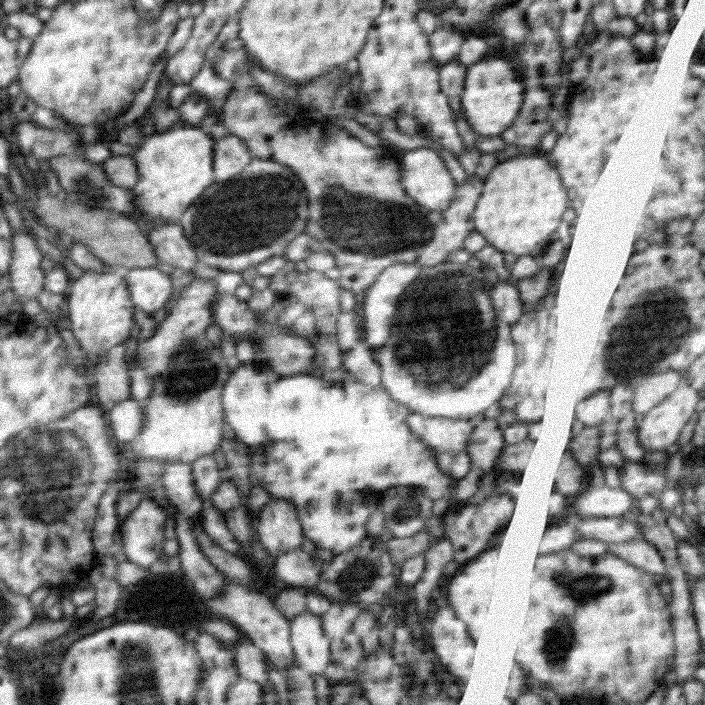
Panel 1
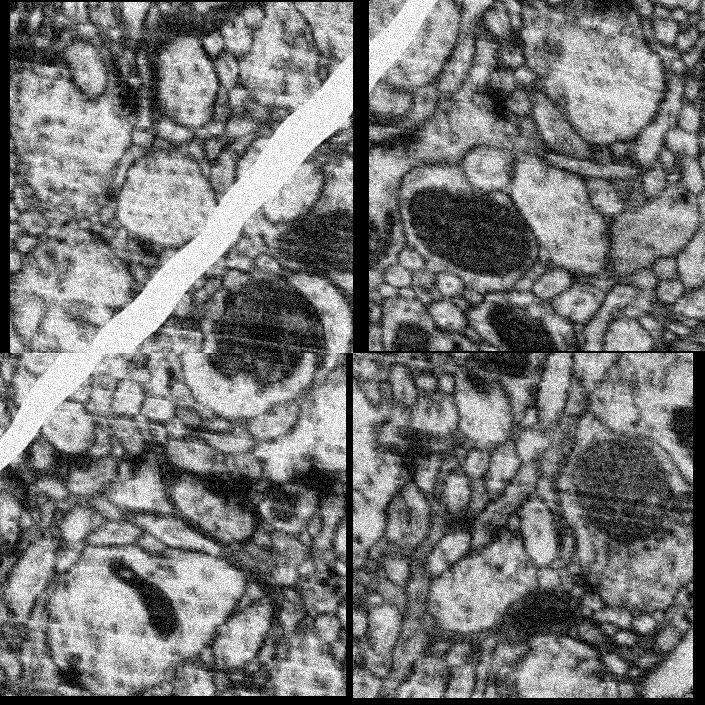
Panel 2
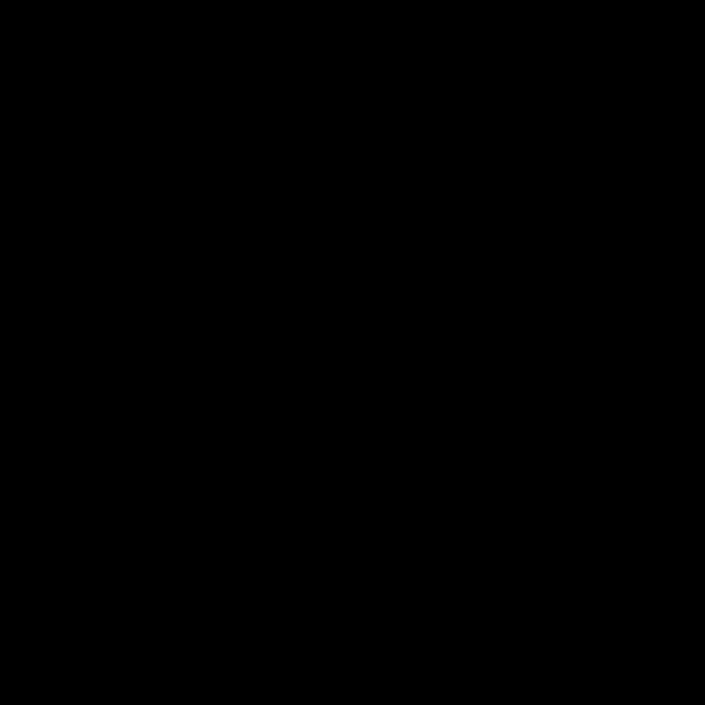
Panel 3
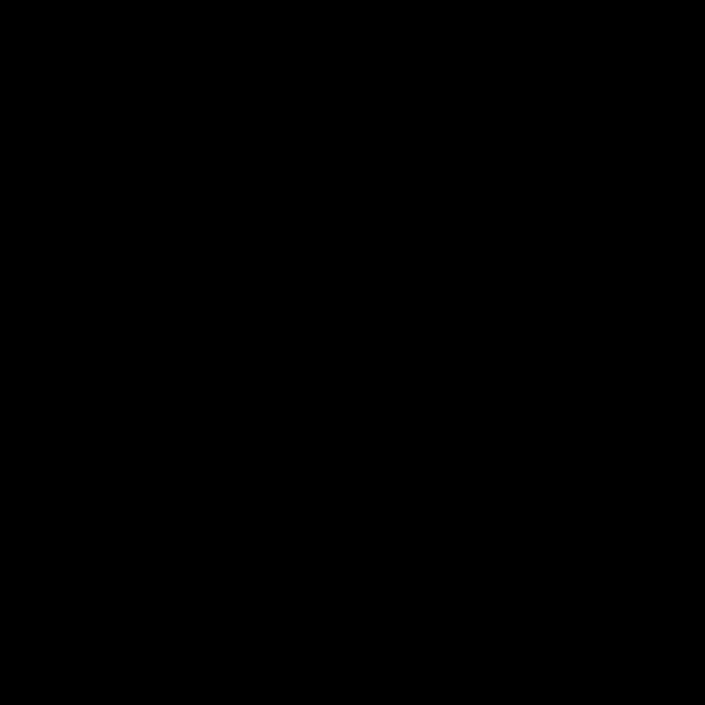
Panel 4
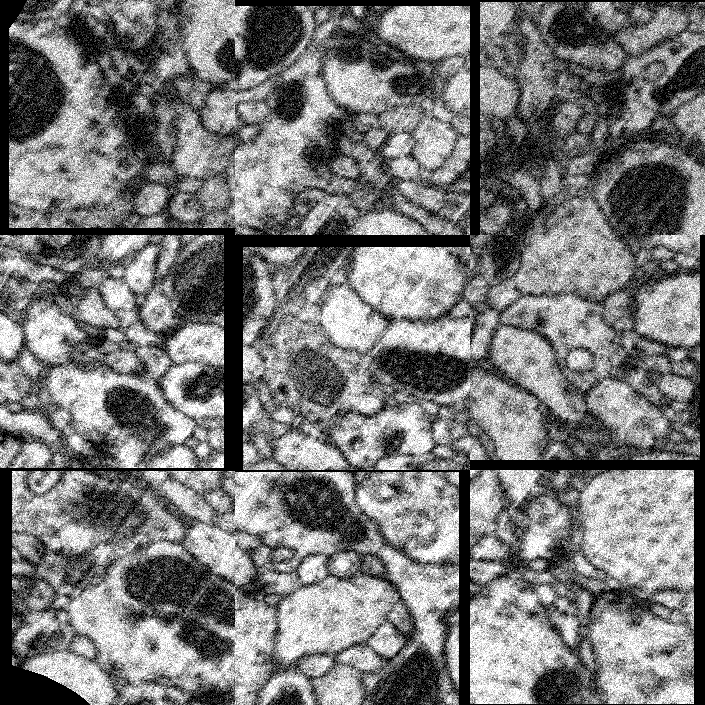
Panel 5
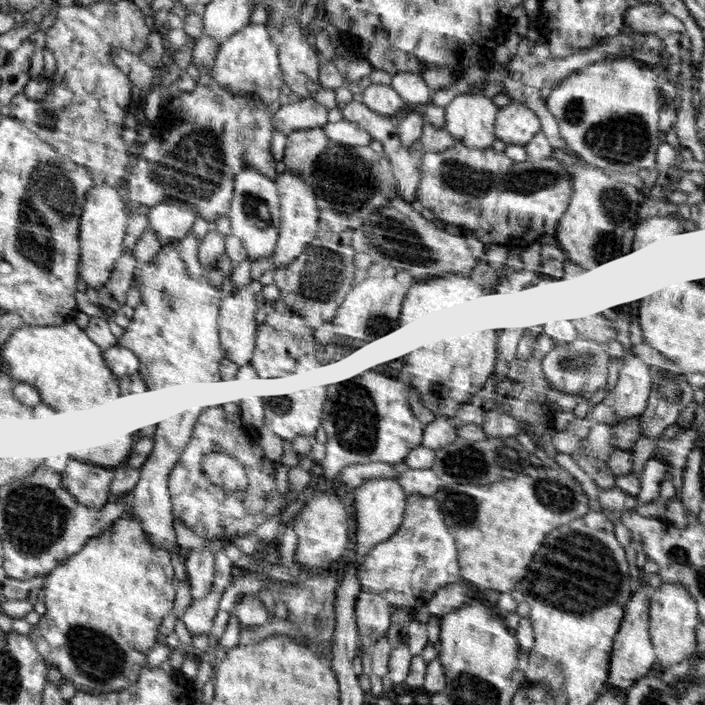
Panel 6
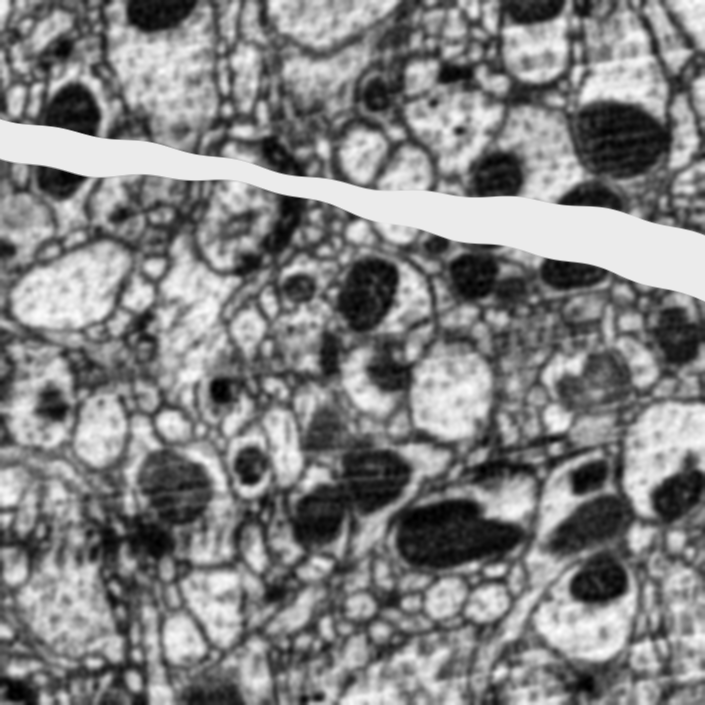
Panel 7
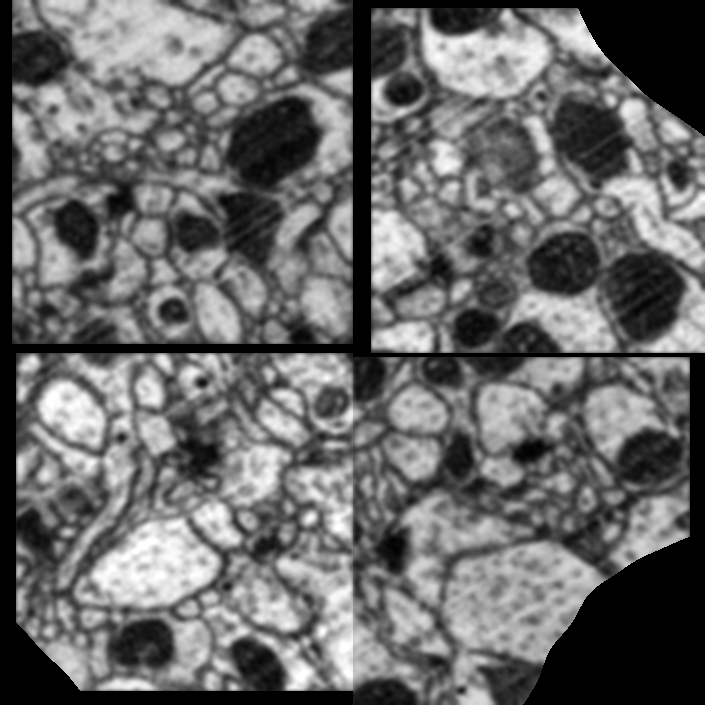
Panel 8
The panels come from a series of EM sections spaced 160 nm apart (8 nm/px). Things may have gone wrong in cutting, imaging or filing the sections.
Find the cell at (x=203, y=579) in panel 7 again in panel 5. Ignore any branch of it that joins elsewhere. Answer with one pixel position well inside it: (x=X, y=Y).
(x=50, y=335)

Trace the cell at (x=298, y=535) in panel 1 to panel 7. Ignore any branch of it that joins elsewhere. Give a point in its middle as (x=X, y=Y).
(x=285, y=455)

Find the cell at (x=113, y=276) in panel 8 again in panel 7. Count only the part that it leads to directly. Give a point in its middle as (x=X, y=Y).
(x=251, y=537)

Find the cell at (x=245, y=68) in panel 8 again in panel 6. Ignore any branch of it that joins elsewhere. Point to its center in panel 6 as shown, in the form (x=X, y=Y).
(x=516, y=124)

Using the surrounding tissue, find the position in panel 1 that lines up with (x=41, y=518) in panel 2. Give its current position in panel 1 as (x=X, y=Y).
(x=678, y=527)

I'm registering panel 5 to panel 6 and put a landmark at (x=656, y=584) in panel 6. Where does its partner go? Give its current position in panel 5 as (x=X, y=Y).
(x=683, y=131)

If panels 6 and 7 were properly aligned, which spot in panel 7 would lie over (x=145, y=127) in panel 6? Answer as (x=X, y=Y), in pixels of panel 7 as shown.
(x=131, y=525)

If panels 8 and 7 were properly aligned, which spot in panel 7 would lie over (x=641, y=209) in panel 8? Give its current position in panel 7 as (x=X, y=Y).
(x=677, y=196)

